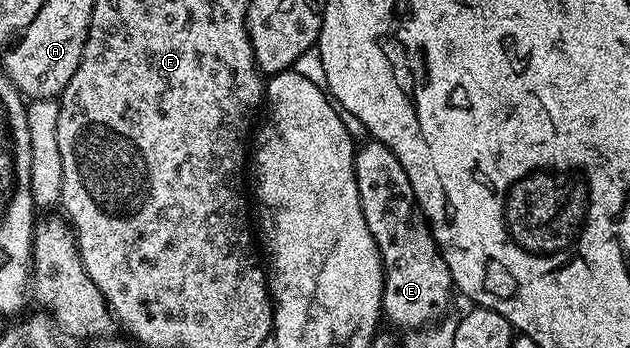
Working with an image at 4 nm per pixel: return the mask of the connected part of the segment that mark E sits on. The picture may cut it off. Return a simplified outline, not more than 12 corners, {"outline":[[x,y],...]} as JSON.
{"outline":[[376,140],[353,163],[385,269],[384,321],[442,317],[455,287],[411,180]]}

